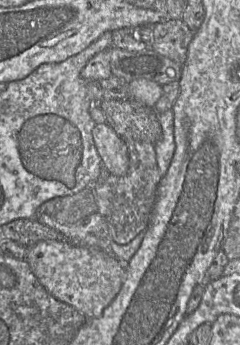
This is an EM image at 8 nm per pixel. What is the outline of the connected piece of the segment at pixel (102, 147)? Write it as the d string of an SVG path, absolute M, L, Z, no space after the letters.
M108 123L96 124L92 136L103 167L116 176L124 176L129 168L128 148L125 141Z

